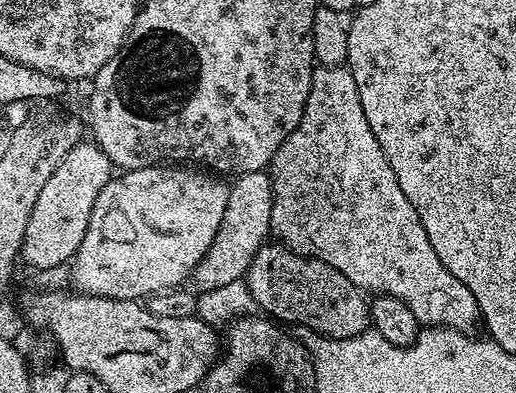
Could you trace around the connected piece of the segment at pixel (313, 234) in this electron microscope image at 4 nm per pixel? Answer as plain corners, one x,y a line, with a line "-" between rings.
315,67
304,114
296,130
288,134
280,150
271,158
268,175
270,189
274,191
270,230
277,243
285,244
302,256
314,256
328,262
328,266
340,270
340,274
363,293
400,298
400,302
416,314
419,325
469,333
470,327
479,323
478,303
472,290
440,262
440,254
436,254
432,242
428,242
420,214
416,214
412,202
404,198
404,190
400,190
392,166
376,134
372,134
372,126
368,126
368,118
364,118
360,90
356,90
356,78
349,67

